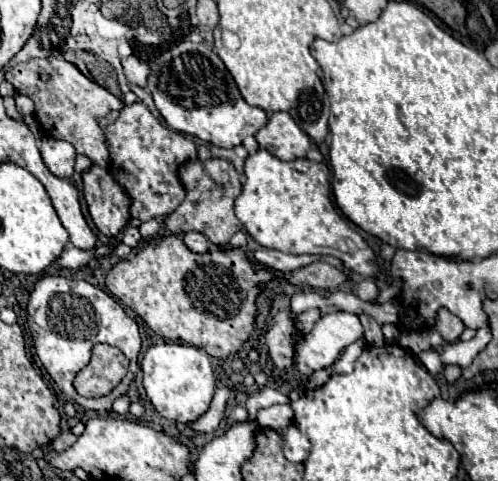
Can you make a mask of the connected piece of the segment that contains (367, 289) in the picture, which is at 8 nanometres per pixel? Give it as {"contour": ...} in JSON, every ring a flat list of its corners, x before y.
{"contour":[[361,280,361,282,357,282,357,296,369,304,375,304,379,290,373,280]]}

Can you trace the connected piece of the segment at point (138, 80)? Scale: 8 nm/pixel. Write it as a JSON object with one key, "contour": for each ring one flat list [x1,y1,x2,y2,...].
{"contour":[[135,56,123,58,121,64,123,64,123,74,125,74,125,78,127,78,131,84,137,84,137,86,145,88,145,82,147,82,147,76,149,76,149,66,143,64,143,62,139,62]]}

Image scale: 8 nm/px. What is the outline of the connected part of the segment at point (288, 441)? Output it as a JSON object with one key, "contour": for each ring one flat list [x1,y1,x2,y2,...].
{"contour":[[291,424,285,436,285,448,283,448,285,458,291,462,305,462,309,456,309,450,311,450,309,440]]}

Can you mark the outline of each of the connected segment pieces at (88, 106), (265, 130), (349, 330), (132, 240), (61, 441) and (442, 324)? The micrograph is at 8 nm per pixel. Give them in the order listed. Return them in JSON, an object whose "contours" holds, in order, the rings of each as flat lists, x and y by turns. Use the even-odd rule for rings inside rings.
{"contours":[[[31,58,23,64,5,72,5,80,13,84,19,94,29,96,35,102,35,118,43,126,45,134,71,142,77,154,87,156,95,166,109,168,109,148,103,130,97,124,99,116,109,114,111,110,121,110,125,104,115,98,109,90,101,88,97,82,85,78,79,68,65,58],[39,74,49,74,49,80,43,82]],[[275,112,255,138,261,148,287,162,307,158,307,152,311,150,311,138,299,128,289,112]],[[329,312,329,314,323,314,313,330,301,340,301,346,297,346,297,354,295,354,295,370,299,370,305,378,311,376,315,370,321,370,321,368,329,368,337,356,351,344,355,342,357,338,363,336,363,326,359,322,359,318,355,314,349,314,349,312]],[[125,226,125,230,123,230,123,234,121,234,121,242,123,244,127,244,127,246,131,246,131,248,135,248,137,244,139,244,139,240,141,240,141,234,139,234,139,228,137,226]],[[63,430,63,432,53,440,53,448,55,448,57,452,63,452,63,450,67,450,69,446,73,446,75,440,77,440,77,436,75,436,71,430]],[[441,308,435,318,435,328,439,330,439,334,443,336,445,342,455,342,459,338,459,334,463,332,465,324,457,316,453,316,447,308]]]}

